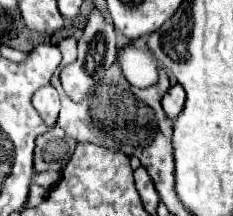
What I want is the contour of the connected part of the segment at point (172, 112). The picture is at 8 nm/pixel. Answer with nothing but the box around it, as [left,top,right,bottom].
[163,83,185,119]

